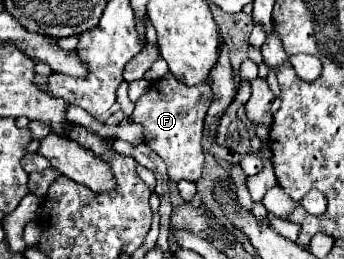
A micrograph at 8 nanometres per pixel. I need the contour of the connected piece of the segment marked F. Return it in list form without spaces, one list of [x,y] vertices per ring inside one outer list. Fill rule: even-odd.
[[[169,72],[161,80],[153,82],[147,94],[143,94],[135,102],[131,120],[143,126],[143,136],[145,136],[143,142],[163,158],[171,182],[179,182],[179,180],[197,182],[201,176],[203,158],[205,158],[201,146],[203,120],[207,116],[211,100],[213,100],[213,92],[207,80],[197,86],[187,86]]]

